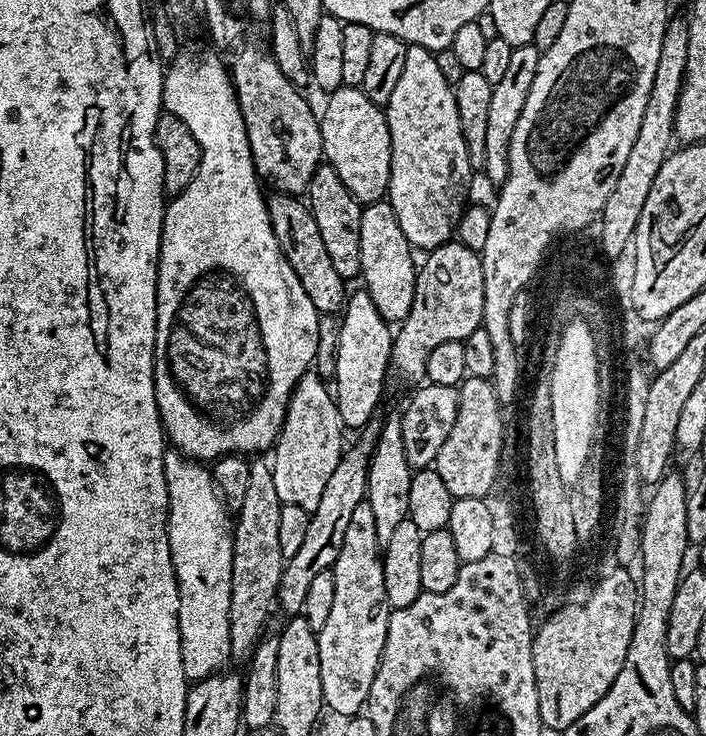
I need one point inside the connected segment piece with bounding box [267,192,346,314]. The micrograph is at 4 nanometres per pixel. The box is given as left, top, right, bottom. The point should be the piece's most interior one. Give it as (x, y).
(293, 223)

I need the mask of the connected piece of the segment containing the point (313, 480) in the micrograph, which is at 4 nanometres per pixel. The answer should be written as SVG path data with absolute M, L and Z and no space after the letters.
M306 374L292 389L286 418L274 445L274 485L282 504L302 506L309 514L318 510L326 482L345 451L344 435L346 429L329 385L315 374Z

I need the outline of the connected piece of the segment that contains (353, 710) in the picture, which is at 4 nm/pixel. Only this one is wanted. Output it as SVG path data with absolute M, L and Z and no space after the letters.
M367 498L353 511L346 535L342 538L342 550L338 550L338 558L331 569L334 574L334 603L322 630L316 633L322 694L328 712L351 718L367 705L370 686L374 686L374 674L386 646L390 611L382 545L378 542L378 526Z

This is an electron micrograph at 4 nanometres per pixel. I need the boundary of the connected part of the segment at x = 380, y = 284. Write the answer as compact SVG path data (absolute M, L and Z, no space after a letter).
M387 199L361 207L358 246L362 246L360 276L364 280L363 291L370 294L374 306L378 306L378 314L382 314L389 325L399 325L406 314L410 314L410 306L414 302L418 260L412 257L412 243L408 241L406 234L402 234L402 226L398 226L398 218Z

